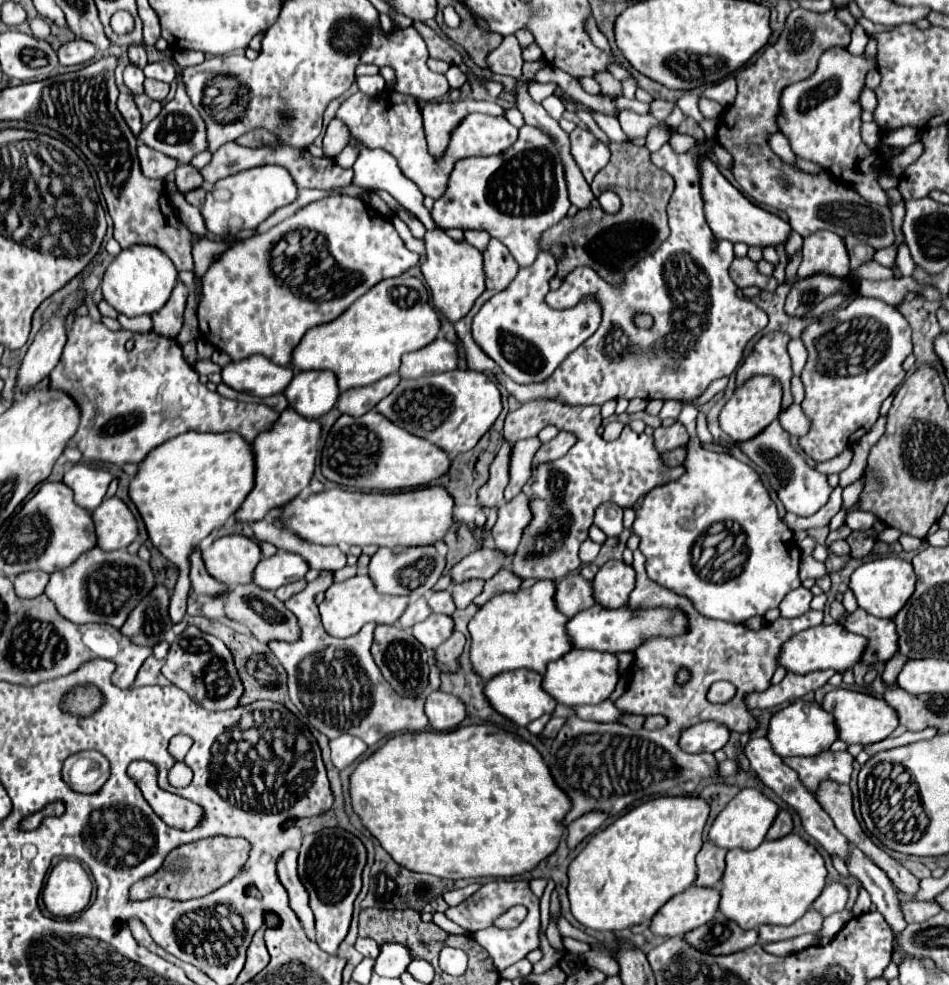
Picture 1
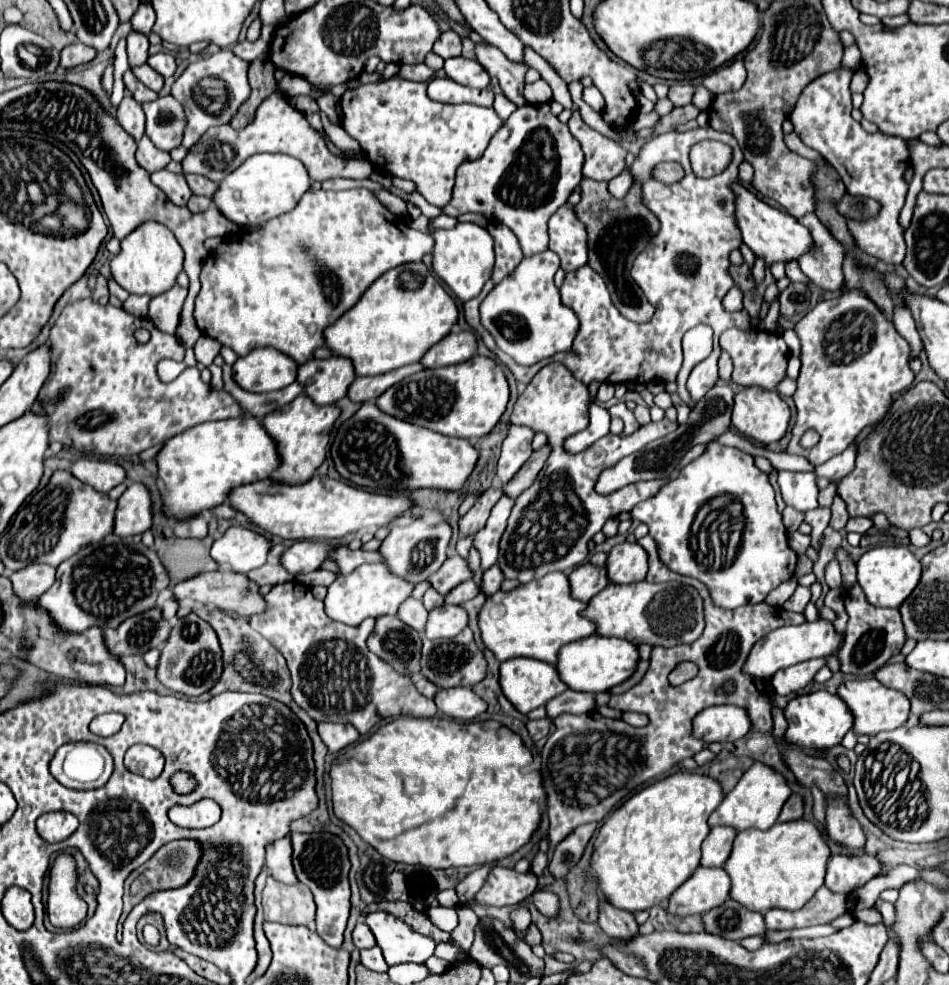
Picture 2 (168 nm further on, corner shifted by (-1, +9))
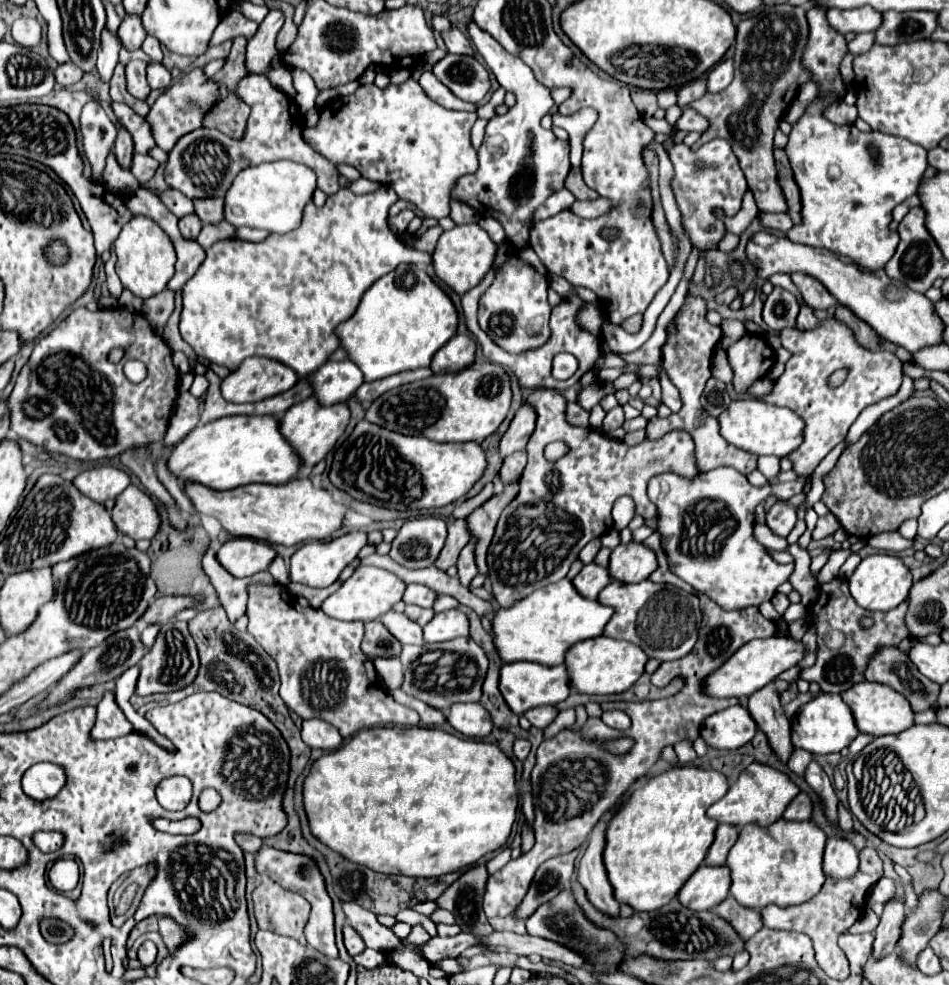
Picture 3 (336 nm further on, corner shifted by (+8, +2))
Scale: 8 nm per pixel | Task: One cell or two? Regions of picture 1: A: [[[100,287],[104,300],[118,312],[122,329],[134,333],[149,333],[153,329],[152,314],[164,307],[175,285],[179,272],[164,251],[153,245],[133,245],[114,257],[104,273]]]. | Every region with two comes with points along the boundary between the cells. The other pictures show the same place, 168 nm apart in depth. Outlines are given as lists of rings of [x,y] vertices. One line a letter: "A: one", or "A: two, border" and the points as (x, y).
A: two, border (118, 314), (122, 312), (129, 316), (137, 316), (148, 313), (151, 316)

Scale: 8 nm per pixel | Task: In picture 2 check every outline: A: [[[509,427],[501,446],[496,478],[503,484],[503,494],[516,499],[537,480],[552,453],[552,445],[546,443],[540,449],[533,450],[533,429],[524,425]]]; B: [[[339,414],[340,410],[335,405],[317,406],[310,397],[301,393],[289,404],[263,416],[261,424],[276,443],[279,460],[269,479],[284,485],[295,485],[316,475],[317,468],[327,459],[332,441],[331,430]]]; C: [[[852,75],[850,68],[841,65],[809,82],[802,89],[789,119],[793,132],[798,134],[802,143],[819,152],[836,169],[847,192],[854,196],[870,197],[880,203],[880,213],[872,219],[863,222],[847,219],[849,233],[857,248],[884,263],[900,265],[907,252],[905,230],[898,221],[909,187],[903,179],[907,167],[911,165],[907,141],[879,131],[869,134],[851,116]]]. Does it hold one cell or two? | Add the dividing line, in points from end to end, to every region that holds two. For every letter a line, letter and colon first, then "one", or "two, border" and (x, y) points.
A: two, border (535, 450), (514, 476), (503, 485)
B: one
C: one

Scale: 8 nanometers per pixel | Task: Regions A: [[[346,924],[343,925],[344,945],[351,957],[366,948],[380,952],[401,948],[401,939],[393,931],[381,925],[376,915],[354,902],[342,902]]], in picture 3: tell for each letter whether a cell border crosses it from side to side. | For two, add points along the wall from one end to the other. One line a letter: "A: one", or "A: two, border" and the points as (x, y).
A: two, border (346, 924), (362, 938), (366, 947)

